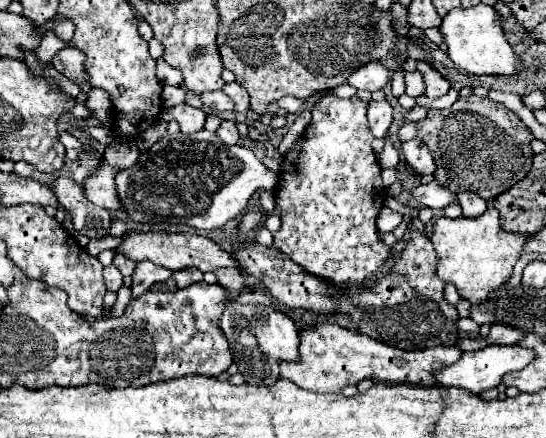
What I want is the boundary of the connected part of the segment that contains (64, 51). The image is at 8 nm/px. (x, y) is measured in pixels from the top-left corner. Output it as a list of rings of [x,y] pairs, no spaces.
[[[62,48],[54,60],[52,66],[66,76],[68,80],[76,82],[80,86],[80,92],[90,92],[90,82],[88,82],[88,74],[84,72],[84,54],[76,48]]]

